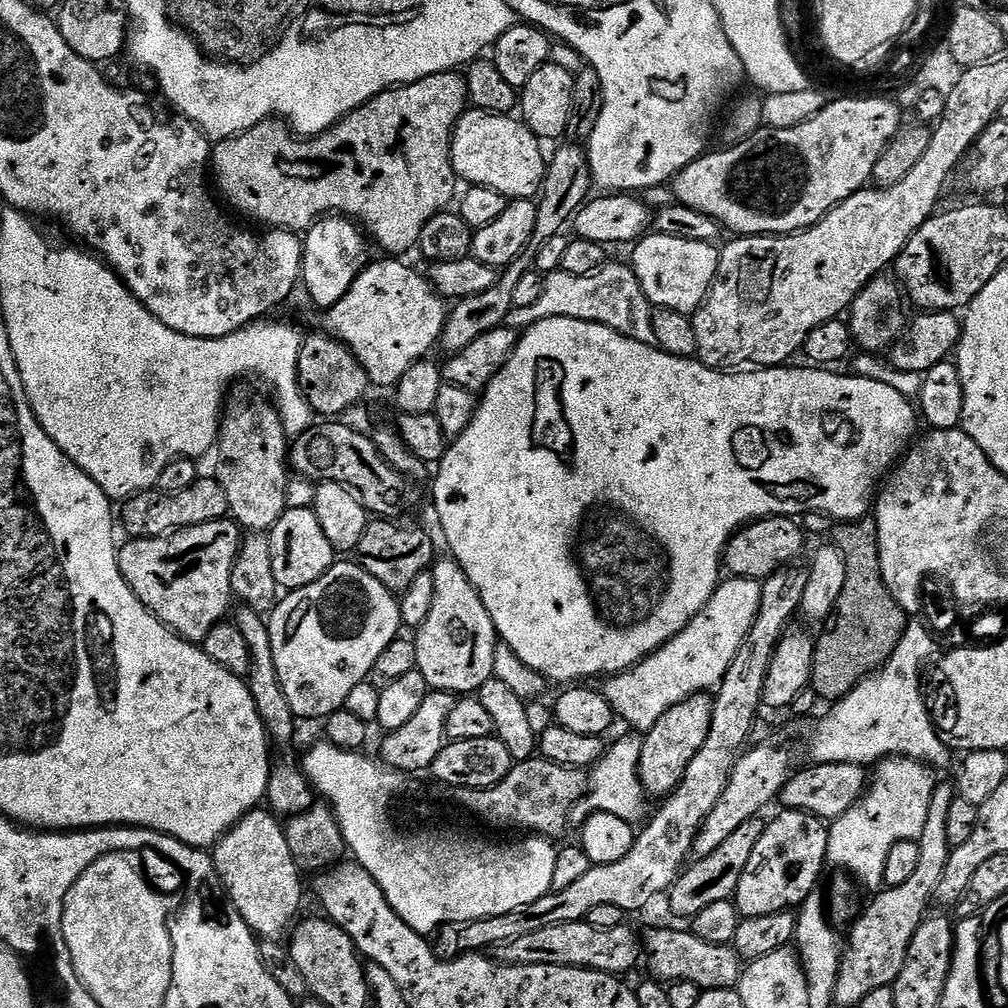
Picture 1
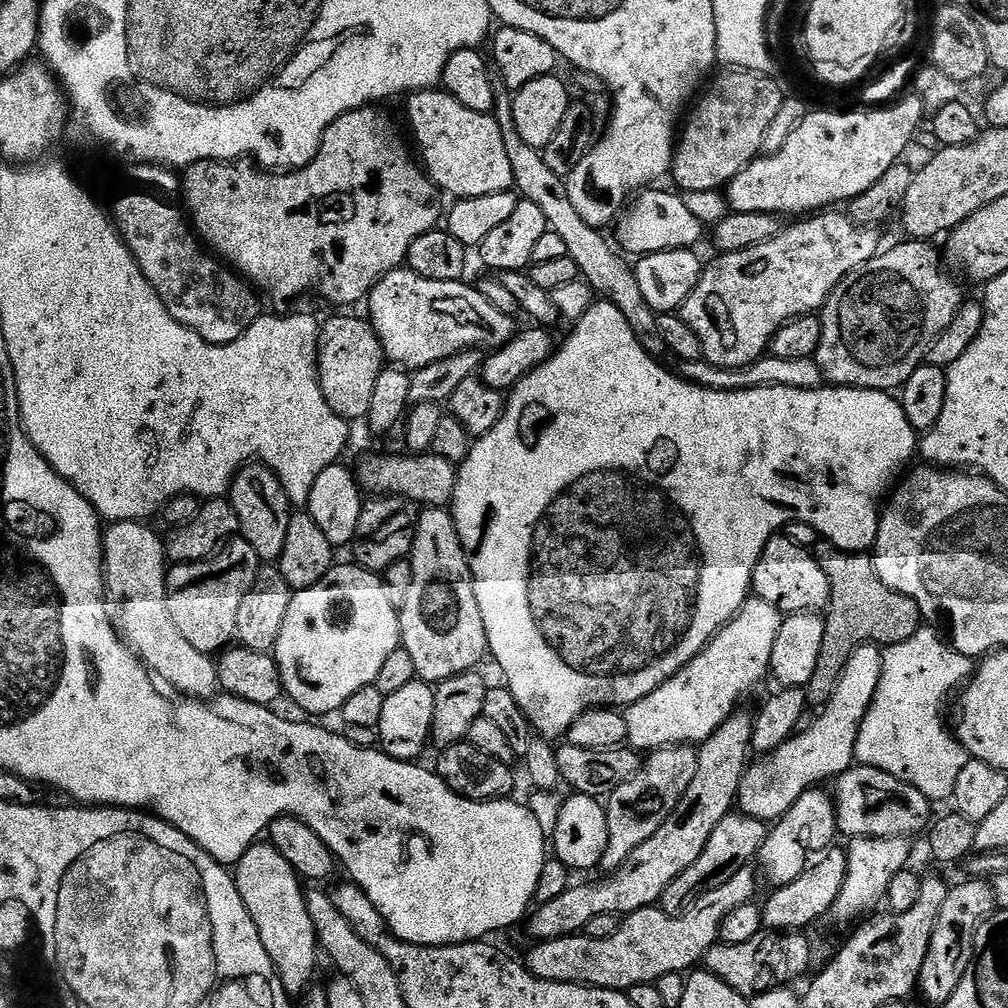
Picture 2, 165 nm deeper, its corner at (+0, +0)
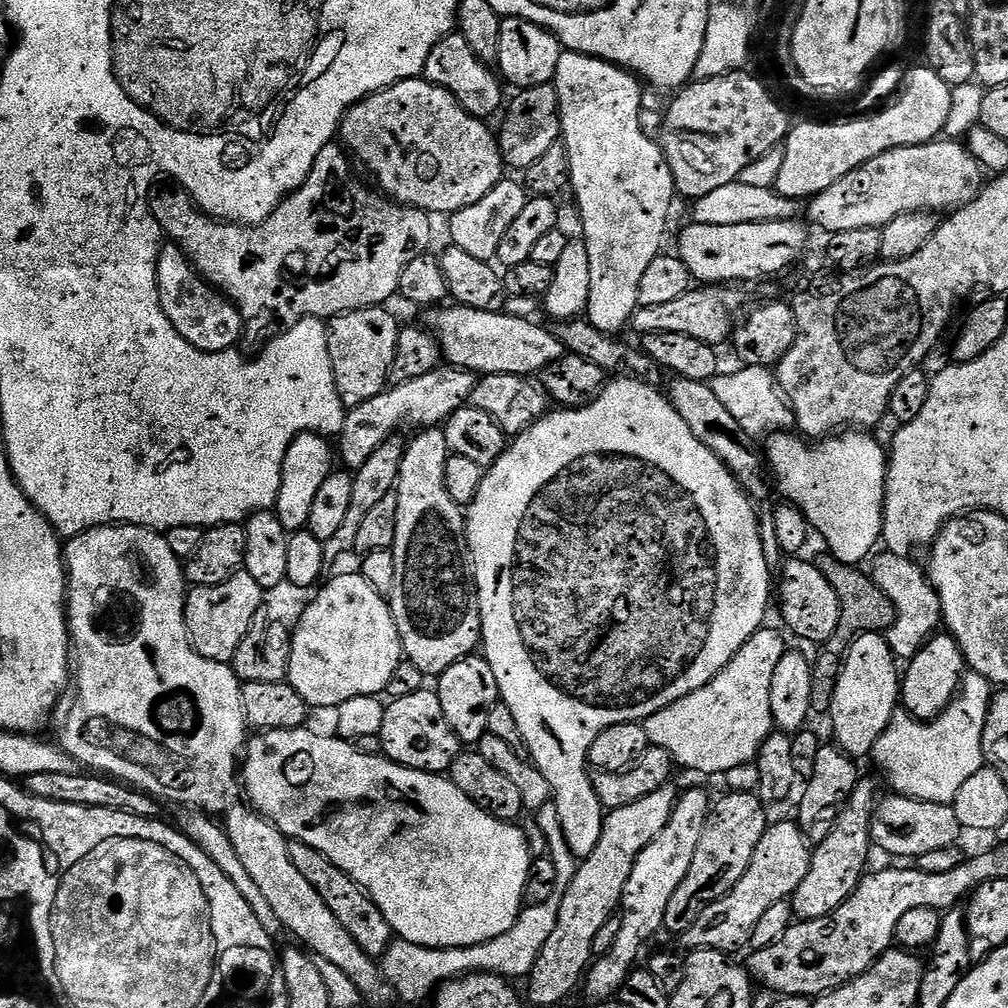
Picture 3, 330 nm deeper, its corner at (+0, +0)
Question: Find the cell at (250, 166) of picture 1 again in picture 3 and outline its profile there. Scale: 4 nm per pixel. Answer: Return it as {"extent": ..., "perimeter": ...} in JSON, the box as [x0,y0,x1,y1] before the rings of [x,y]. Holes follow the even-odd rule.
{"extent":[148,142,433,344],"perimeter":[[[333,142],[328,144],[322,150],[322,154],[318,154],[318,158],[314,162],[314,166],[310,170],[310,174],[302,187],[297,188],[295,192],[289,192],[287,198],[263,222],[255,226],[241,226],[236,222],[225,223],[225,221],[217,220],[215,216],[208,215],[207,212],[201,212],[196,207],[188,191],[180,187],[179,184],[169,182],[164,178],[157,178],[148,191],[150,214],[154,214],[161,233],[171,243],[176,244],[185,252],[188,256],[188,261],[196,267],[197,272],[213,288],[223,292],[239,308],[240,316],[243,318],[245,326],[242,333],[243,339],[245,341],[253,340],[256,344],[264,344],[267,340],[275,341],[287,329],[292,328],[297,322],[304,320],[308,316],[331,318],[341,316],[343,312],[353,312],[354,310],[362,310],[363,308],[378,308],[387,305],[389,303],[387,300],[392,295],[395,297],[399,293],[402,270],[406,270],[406,266],[410,266],[410,262],[414,262],[414,258],[425,255],[431,249],[428,247],[432,244],[433,217],[429,213],[421,210],[421,208],[412,208],[408,204],[397,204],[395,200],[385,198],[379,191],[373,190],[371,192],[366,185],[352,180],[351,163],[353,164],[353,161],[350,159],[349,153],[339,143]]]}

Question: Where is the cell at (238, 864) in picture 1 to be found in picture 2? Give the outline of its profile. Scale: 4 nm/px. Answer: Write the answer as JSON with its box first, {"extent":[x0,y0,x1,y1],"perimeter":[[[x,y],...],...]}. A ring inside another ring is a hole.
{"extent":[234,842,318,997],"perimeter":[[[257,842],[251,844],[234,865],[234,879],[242,902],[246,902],[246,910],[250,910],[250,918],[254,918],[254,926],[258,926],[258,938],[262,938],[268,964],[280,975],[279,987],[287,990],[289,997],[303,996],[313,983],[318,945],[301,877],[272,843]]]}

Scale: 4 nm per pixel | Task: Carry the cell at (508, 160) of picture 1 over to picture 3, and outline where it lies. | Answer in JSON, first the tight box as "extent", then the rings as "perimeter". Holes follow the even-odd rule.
{"extent":[338,78,506,214],"perimeter":[[[417,78],[415,80],[399,80],[398,83],[392,84],[389,88],[384,88],[381,92],[373,92],[371,96],[358,101],[344,116],[338,132],[342,140],[344,136],[345,141],[343,140],[343,143],[346,145],[347,151],[357,161],[360,159],[372,171],[373,178],[380,183],[378,185],[379,191],[385,197],[395,200],[397,204],[408,204],[412,208],[421,208],[421,210],[429,214],[437,214],[436,212],[451,214],[462,210],[466,206],[474,206],[474,202],[478,202],[478,198],[486,198],[486,194],[490,194],[490,190],[494,190],[496,183],[505,179],[506,165],[503,156],[500,154],[500,141],[494,135],[493,129],[491,132],[484,124],[487,123],[481,117],[472,116],[465,110],[456,101],[454,94],[450,94],[446,89],[439,88],[437,84],[432,84],[426,79]]]}

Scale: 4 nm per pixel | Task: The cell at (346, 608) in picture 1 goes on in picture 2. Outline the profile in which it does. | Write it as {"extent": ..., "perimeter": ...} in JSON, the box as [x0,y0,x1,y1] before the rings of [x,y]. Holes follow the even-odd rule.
{"extent":[274,563,401,716],"perimeter":[[[337,563],[324,575],[324,579],[314,586],[299,589],[293,595],[290,610],[286,610],[286,622],[282,622],[282,634],[278,634],[274,649],[287,699],[292,699],[302,711],[312,716],[339,713],[346,698],[375,685],[378,670],[382,670],[386,658],[401,647],[400,617],[386,594],[383,579],[367,568],[347,563]]]}

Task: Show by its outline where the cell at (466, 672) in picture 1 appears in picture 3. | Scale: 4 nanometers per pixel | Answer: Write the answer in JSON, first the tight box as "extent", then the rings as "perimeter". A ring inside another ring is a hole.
{"extent":[390,427,482,678],"perimeter":[[[425,427],[423,430],[417,431],[416,437],[411,441],[407,441],[404,449],[404,457],[402,458],[402,466],[400,467],[400,481],[396,483],[394,494],[398,498],[398,534],[394,534],[394,542],[390,549],[394,558],[394,570],[396,577],[394,578],[394,586],[390,593],[390,607],[392,609],[392,617],[398,626],[398,634],[400,635],[400,643],[402,645],[403,655],[410,662],[414,662],[414,666],[418,666],[418,670],[422,670],[425,677],[436,678],[440,673],[445,672],[450,666],[454,666],[454,662],[465,660],[467,656],[473,655],[481,647],[482,637],[480,634],[480,599],[476,593],[476,577],[472,570],[472,555],[468,549],[468,529],[466,527],[466,516],[462,511],[461,505],[454,502],[454,498],[450,498],[450,490],[446,482],[446,470],[448,469],[448,443],[446,442],[446,434],[443,427]]]}

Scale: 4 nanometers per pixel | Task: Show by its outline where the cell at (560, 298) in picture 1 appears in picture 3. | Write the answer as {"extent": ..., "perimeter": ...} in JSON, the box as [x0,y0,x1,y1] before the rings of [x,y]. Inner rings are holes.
{"extent":[711,365,796,438],"perimeter":[[[743,365],[734,372],[722,372],[711,381],[714,394],[734,420],[753,438],[771,435],[773,431],[789,431],[796,425],[796,414],[778,389],[778,381],[772,368]]]}

